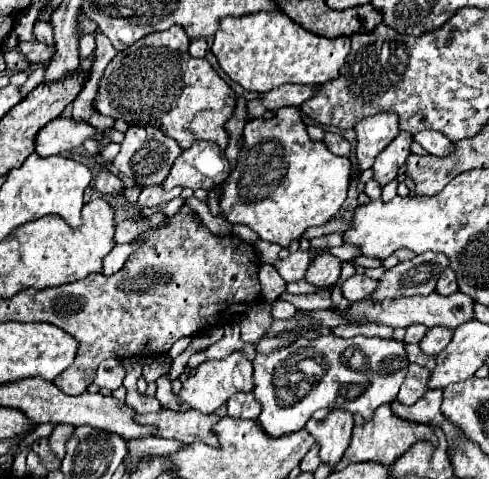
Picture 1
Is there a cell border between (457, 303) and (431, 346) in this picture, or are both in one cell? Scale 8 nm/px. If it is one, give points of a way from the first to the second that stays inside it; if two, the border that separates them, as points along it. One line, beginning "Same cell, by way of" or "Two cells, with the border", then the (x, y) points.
Two cells, with the border (429, 329), (436, 328), (438, 326), (444, 326), (445, 328), (451, 328), (452, 330), (454, 330)

